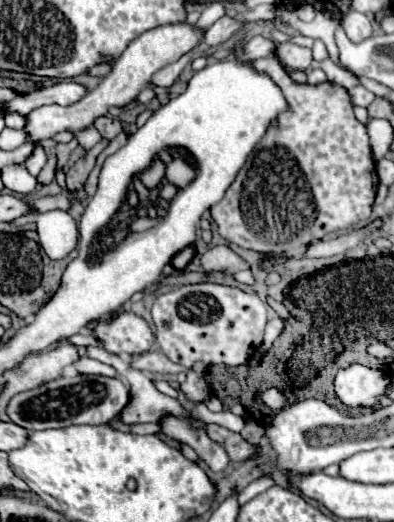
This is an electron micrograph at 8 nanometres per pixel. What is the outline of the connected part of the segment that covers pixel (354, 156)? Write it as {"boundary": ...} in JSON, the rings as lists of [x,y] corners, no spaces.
{"boundary":[[[258,58],[252,62],[254,70],[262,70],[262,74],[270,74],[270,78],[274,78],[274,84],[282,90],[288,108],[268,126],[264,138],[252,150],[250,158],[236,174],[236,180],[228,186],[224,198],[210,208],[212,218],[228,218],[238,224],[228,228],[230,232],[224,238],[240,248],[260,254],[282,254],[298,250],[336,230],[350,230],[366,222],[378,188],[378,172],[368,144],[366,126],[354,118],[346,88],[332,82],[322,82],[318,86],[298,84],[286,74],[276,58]]]}

